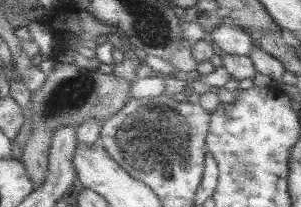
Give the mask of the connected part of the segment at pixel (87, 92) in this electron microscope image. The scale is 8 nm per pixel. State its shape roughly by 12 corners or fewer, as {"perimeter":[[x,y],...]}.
{"perimeter":[[58,63],[30,95],[22,161],[46,183],[54,133],[106,123],[134,81]]}

